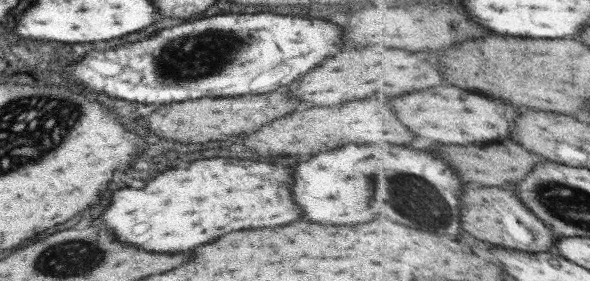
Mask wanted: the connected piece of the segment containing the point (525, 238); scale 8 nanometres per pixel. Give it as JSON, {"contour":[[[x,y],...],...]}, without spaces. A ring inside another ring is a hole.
{"contour":[[[465,186],[465,212],[461,216],[463,228],[477,236],[479,240],[503,244],[507,248],[525,250],[525,252],[541,252],[549,250],[555,242],[555,234],[525,206],[515,194],[503,188],[471,188]],[[499,230],[499,232],[493,232]]]}

